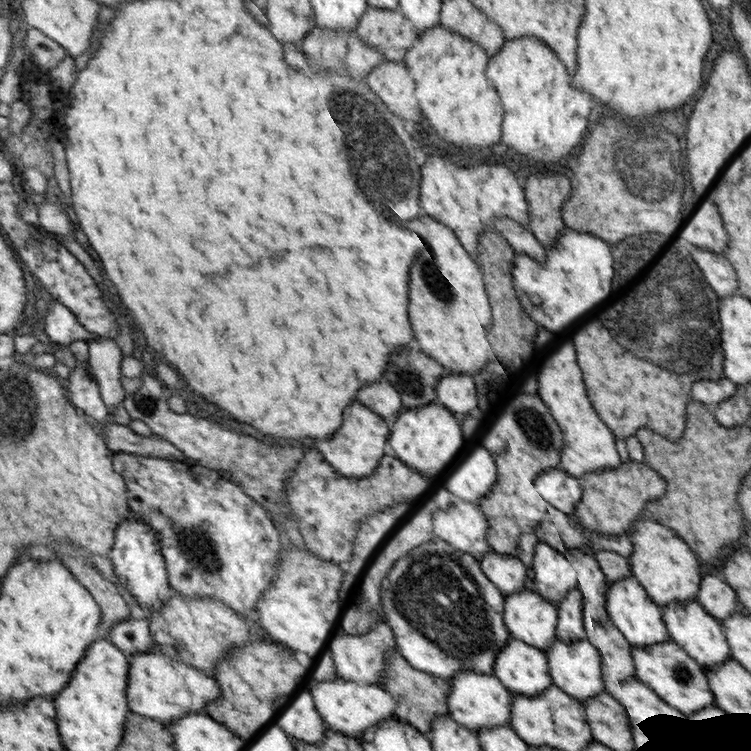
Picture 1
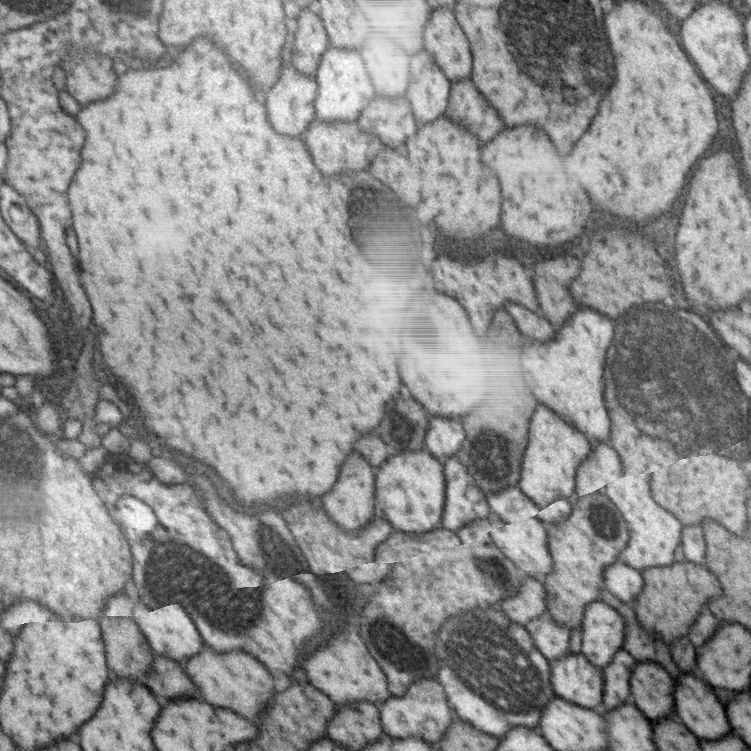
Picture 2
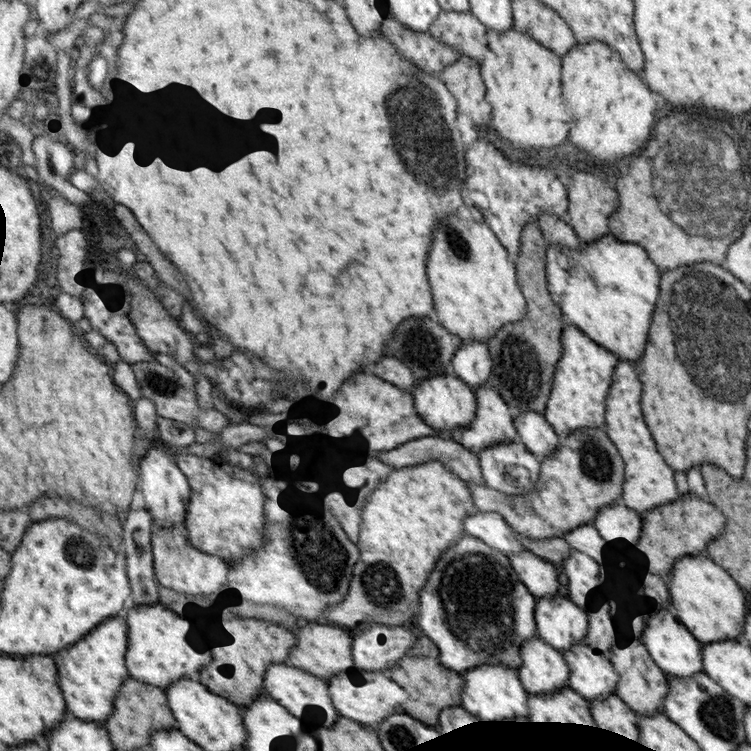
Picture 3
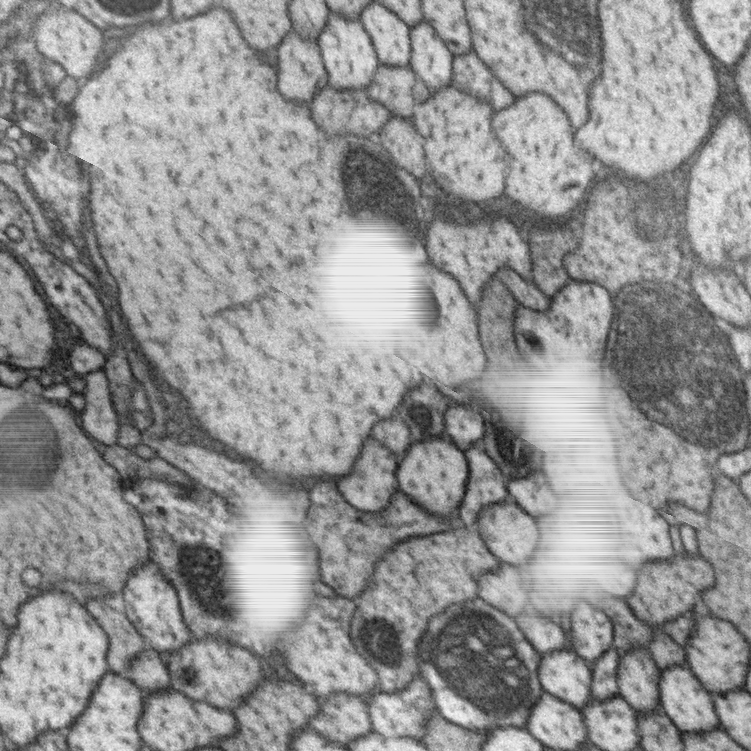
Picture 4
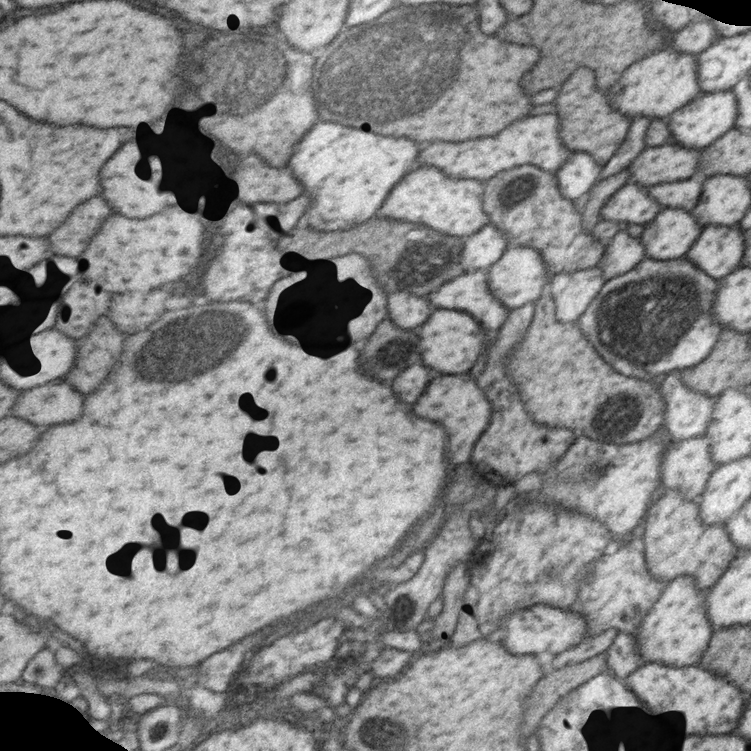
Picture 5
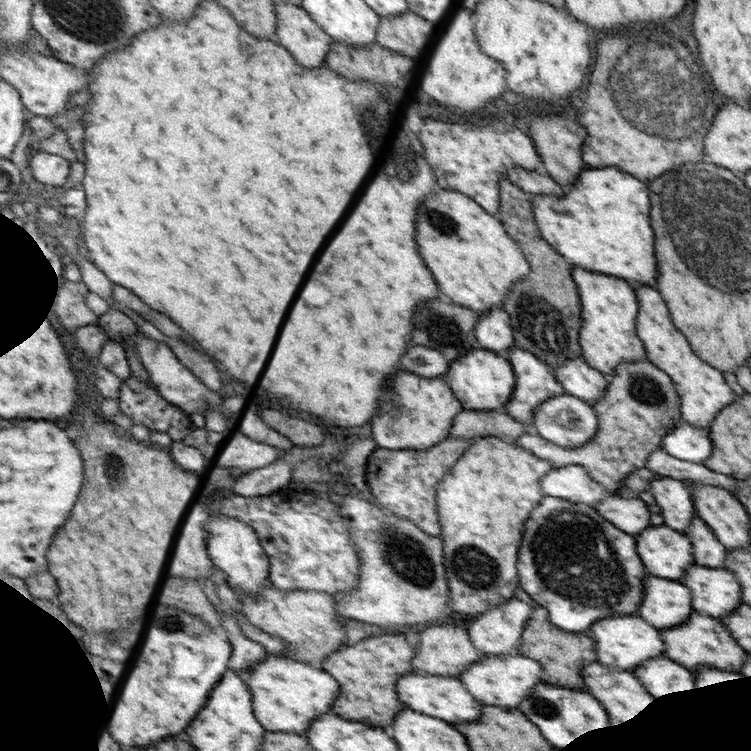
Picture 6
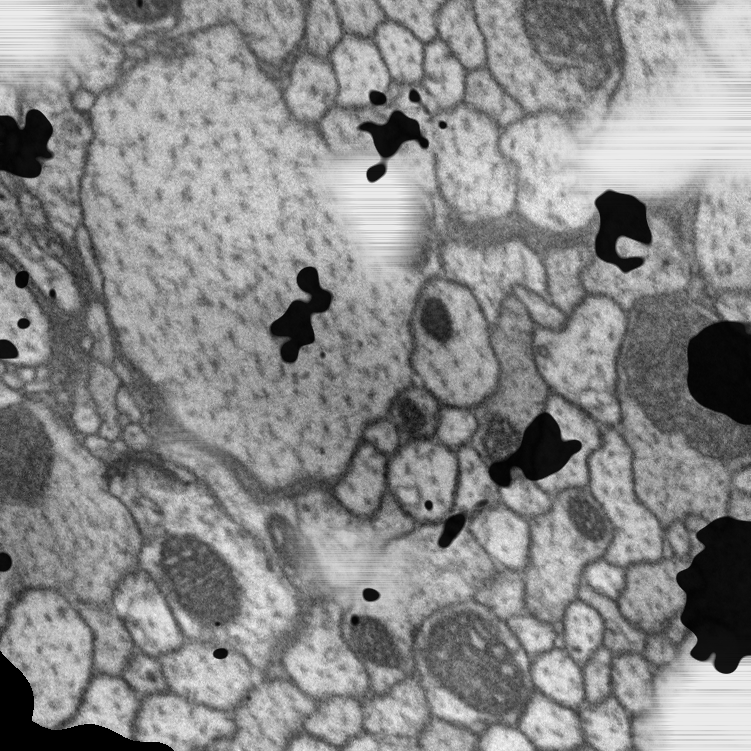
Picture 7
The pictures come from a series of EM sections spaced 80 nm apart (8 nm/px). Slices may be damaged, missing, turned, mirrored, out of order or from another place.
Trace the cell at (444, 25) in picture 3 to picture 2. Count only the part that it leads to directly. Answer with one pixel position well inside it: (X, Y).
(392, 121)

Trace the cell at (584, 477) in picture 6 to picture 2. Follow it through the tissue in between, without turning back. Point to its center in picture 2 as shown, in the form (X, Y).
(529, 602)

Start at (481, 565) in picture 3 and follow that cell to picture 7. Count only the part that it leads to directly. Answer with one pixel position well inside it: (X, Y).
(474, 670)

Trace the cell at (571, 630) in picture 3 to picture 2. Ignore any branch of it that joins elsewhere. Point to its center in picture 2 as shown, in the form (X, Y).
(573, 678)

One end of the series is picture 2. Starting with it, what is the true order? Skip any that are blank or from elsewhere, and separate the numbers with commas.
2, 7, 4, 1, 5, 6, 3

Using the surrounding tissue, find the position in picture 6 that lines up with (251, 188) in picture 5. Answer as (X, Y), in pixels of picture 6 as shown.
(555, 147)

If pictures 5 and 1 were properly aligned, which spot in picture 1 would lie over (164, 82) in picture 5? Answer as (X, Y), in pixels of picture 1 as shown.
(628, 83)

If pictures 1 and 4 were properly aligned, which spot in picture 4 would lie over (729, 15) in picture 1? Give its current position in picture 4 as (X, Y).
(735, 62)

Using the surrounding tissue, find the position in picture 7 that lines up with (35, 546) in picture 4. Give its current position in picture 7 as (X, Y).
(22, 539)

